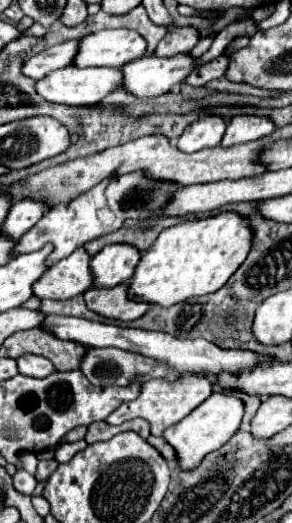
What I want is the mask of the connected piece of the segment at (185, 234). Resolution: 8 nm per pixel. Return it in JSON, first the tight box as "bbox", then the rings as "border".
{"bbox":[129,212,253,306],"border":[[[237,212],[181,220],[179,224],[165,228],[155,244],[141,256],[129,284],[129,294],[161,306],[173,306],[189,296],[211,294],[237,272],[245,262],[251,244],[253,228],[249,226],[249,218]]]}

